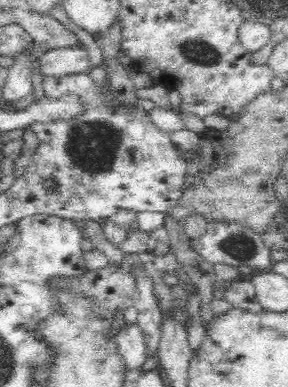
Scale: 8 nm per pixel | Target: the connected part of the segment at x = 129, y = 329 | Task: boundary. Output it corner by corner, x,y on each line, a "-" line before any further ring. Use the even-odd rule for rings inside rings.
138,322
122,327
115,335
115,341
119,344
119,353
123,356
127,368
138,368
144,364
147,358
147,344

